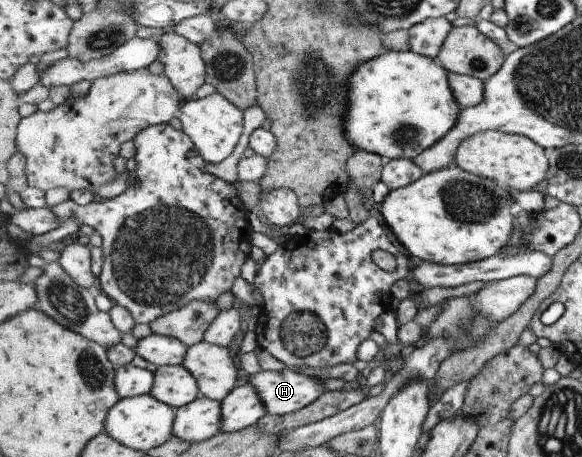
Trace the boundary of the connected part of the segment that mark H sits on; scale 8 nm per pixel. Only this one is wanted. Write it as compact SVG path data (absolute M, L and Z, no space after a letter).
M290 368L273 370L260 370L249 375L248 383L256 387L260 399L266 405L268 414L282 416L314 403L324 394L324 381L316 376L296 373Z

